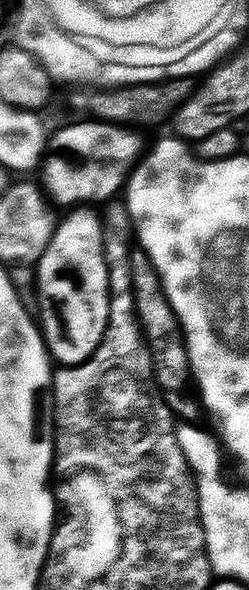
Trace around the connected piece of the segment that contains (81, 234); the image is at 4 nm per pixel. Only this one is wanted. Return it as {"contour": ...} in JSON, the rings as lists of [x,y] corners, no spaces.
{"contour":[[[73,209],[68,212],[69,215],[64,220],[58,222],[57,230],[53,232],[53,240],[51,245],[47,245],[47,249],[43,253],[43,257],[38,259],[35,264],[37,270],[37,311],[39,316],[39,326],[41,328],[41,336],[45,338],[45,346],[49,348],[49,354],[54,364],[60,365],[62,368],[78,367],[80,363],[85,363],[99,349],[99,345],[103,341],[103,337],[107,333],[107,321],[109,320],[109,270],[107,269],[107,261],[105,260],[105,224],[102,216],[97,215],[93,209]]]}

